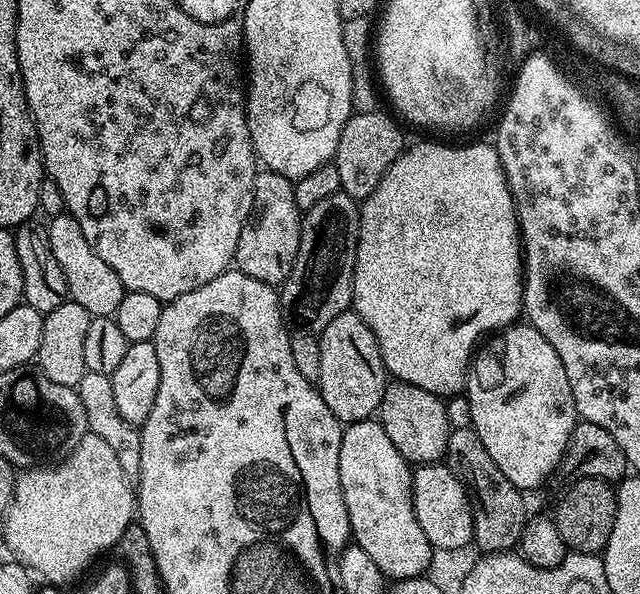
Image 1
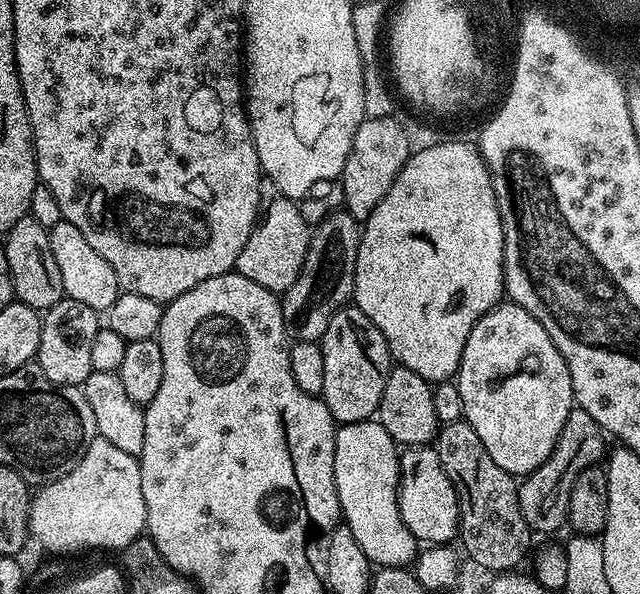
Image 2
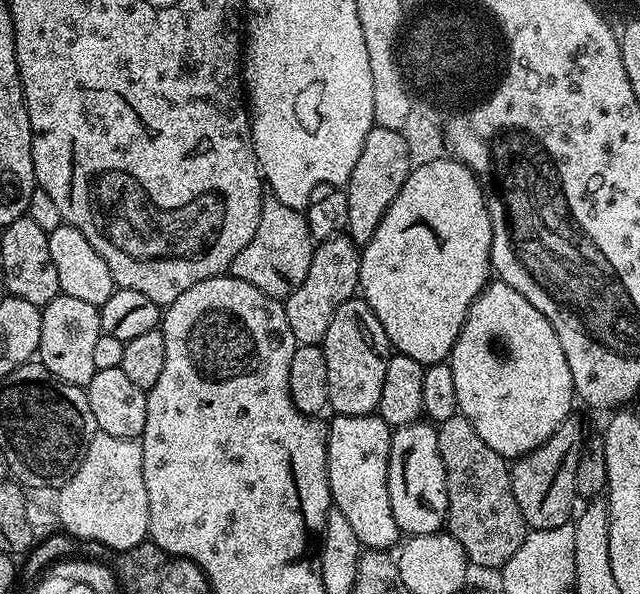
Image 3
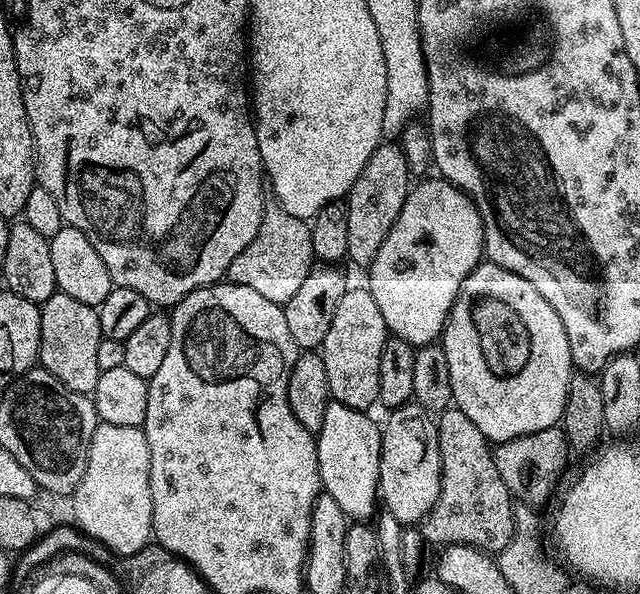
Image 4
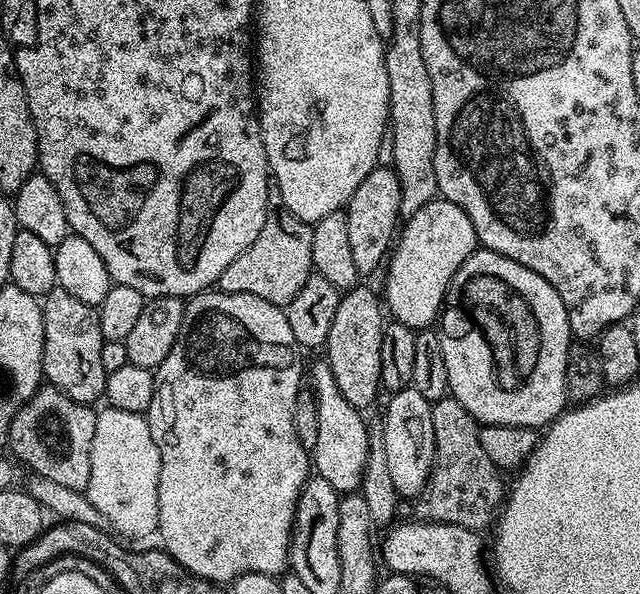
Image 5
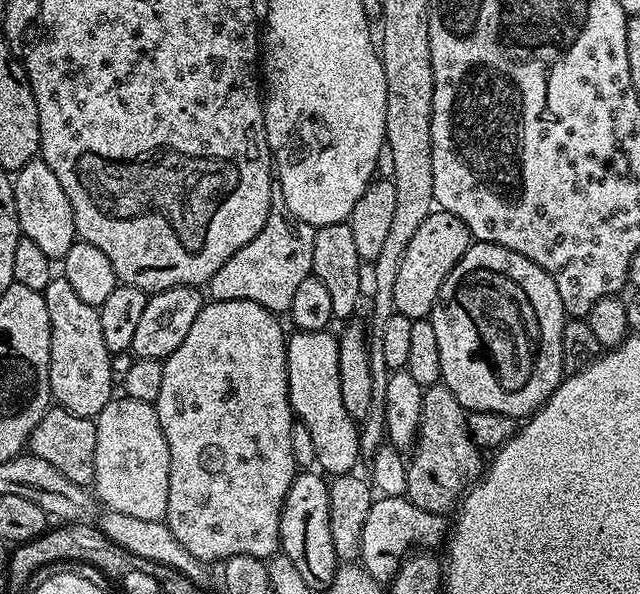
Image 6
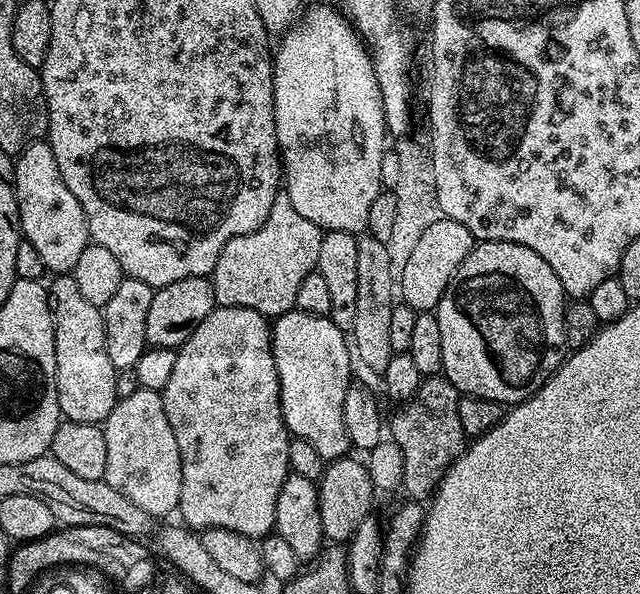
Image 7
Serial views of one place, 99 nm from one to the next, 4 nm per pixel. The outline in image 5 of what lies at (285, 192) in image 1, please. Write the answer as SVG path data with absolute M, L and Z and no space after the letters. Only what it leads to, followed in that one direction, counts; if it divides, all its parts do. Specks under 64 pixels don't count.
M278 194L269 195L269 211L258 238L222 270L218 281L219 291L230 294L254 294L254 298L266 298L266 302L286 306L306 286L308 277L313 275L310 242L312 241L312 224L300 220L289 208L284 207Z

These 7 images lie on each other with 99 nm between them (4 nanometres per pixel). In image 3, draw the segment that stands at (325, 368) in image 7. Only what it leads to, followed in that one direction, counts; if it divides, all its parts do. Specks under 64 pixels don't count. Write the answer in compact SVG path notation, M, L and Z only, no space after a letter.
M379 414L333 415L328 430L328 485L334 507L346 514L350 527L365 549L388 552L401 543L402 533L394 522L388 493L388 463L393 429Z

